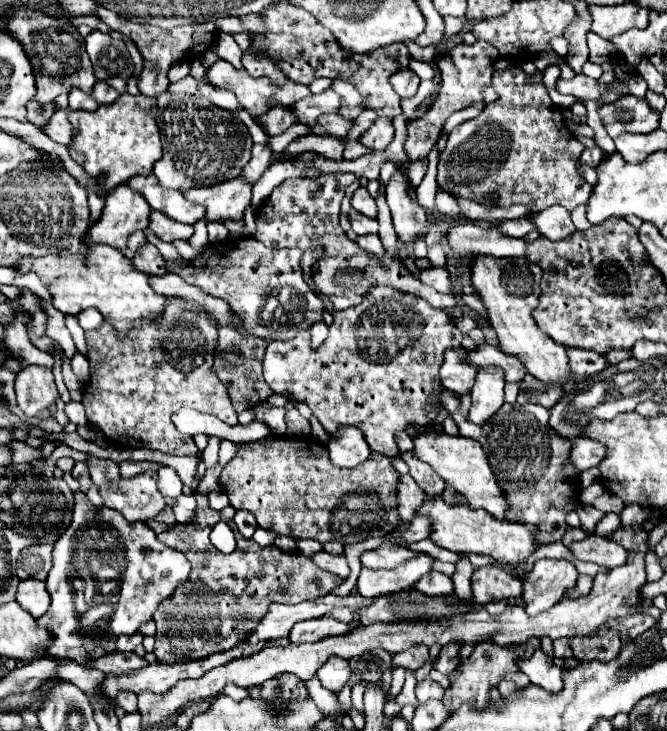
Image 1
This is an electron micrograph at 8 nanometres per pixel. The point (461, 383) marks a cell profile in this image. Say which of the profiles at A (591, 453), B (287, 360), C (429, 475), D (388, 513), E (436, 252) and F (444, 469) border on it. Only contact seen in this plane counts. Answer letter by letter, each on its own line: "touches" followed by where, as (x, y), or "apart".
A: apart
B: touches (442, 363)
C: apart
D: apart
E: apart
F: apart

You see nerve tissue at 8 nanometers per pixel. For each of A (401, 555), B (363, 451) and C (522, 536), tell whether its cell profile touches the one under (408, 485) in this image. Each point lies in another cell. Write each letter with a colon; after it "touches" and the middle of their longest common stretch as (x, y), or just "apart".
A: apart
B: apart
C: touches (421, 504)

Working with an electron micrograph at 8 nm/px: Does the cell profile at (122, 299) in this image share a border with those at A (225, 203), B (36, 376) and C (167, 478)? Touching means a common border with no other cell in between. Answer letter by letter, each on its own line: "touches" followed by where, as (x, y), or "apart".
A: apart
B: apart
C: apart

